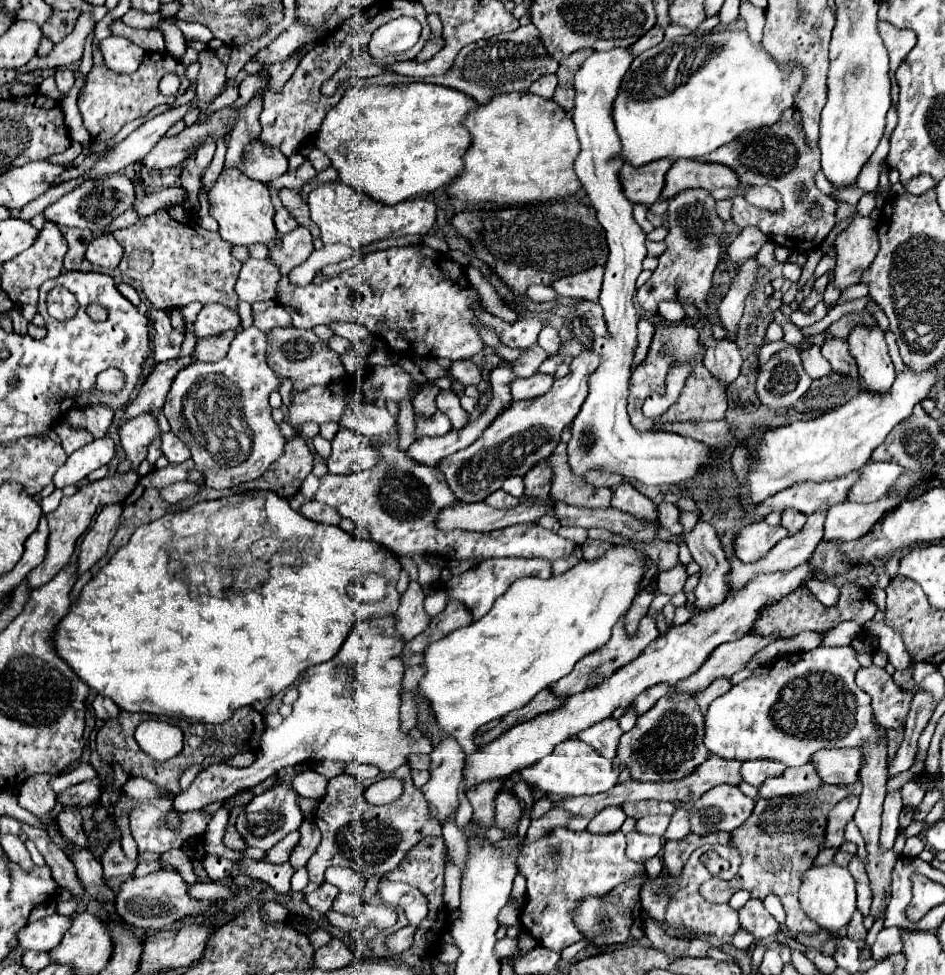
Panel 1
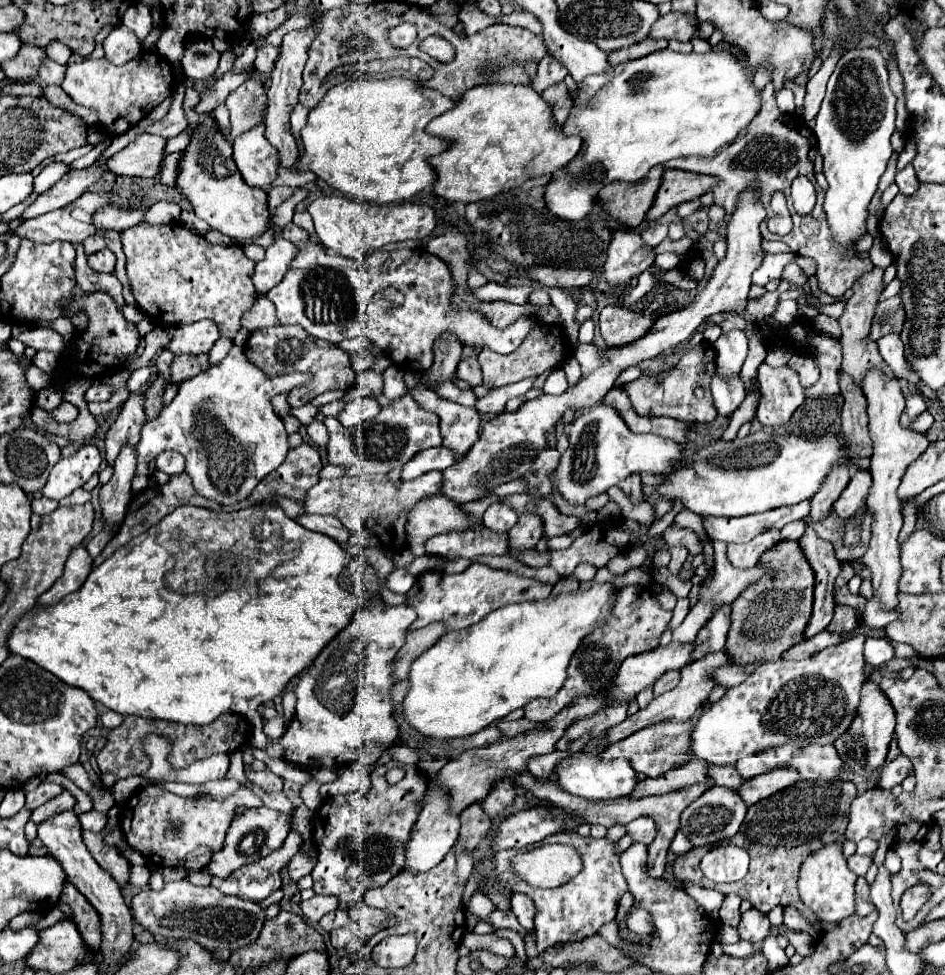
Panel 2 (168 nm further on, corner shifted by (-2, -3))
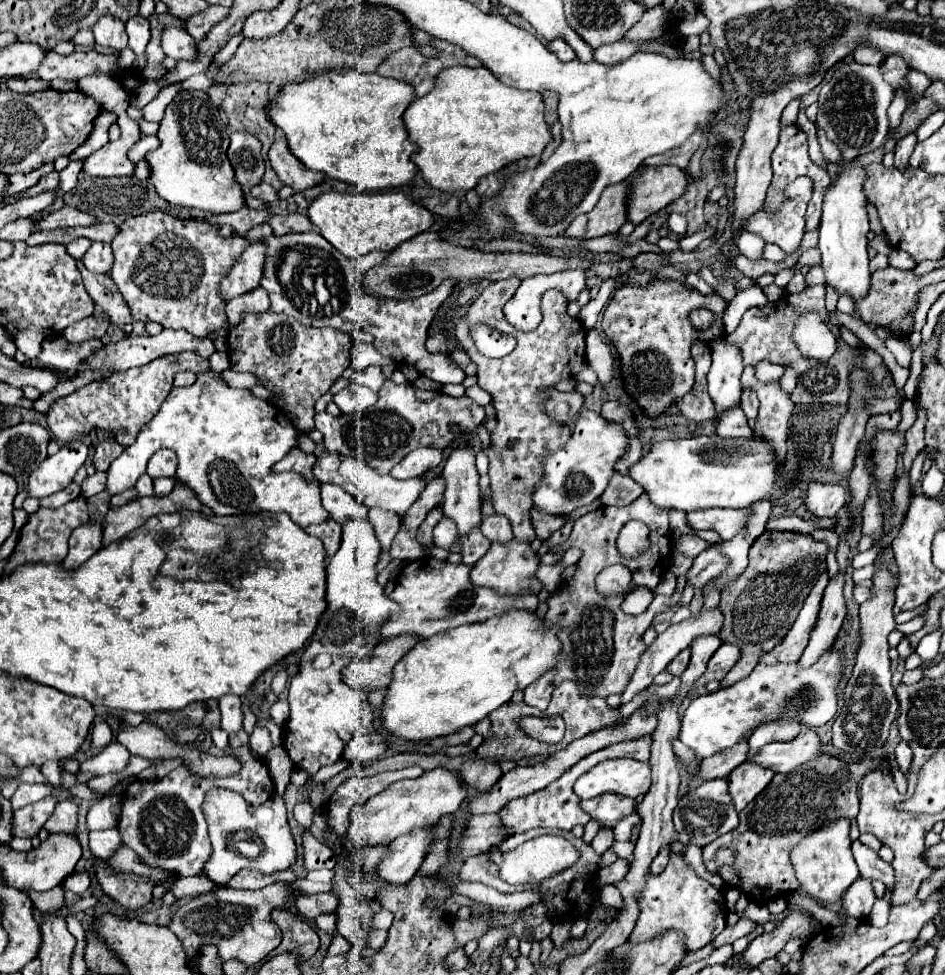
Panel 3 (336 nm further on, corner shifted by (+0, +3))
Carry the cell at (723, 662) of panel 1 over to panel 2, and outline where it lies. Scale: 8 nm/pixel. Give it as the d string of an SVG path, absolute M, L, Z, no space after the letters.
M718 651L718 653L712 653L700 661L684 667L682 679L676 685L676 689L672 689L660 697L654 697L654 701L646 709L638 709L638 713L626 717L626 721L622 721L622 725L618 725L618 729L612 729L610 733L606 733L606 747L620 739L626 739L630 733L636 733L638 729L642 729L646 725L656 725L658 721L688 721L698 711L700 703L704 703L706 697L710 695L710 691L714 689L714 681L710 679L710 675L716 667L722 667L722 665L732 665L732 661L726 657L724 651Z

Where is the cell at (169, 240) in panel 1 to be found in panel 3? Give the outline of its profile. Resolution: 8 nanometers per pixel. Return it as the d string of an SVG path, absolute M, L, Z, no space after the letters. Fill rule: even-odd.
M162 211L144 213L126 219L112 239L114 265L110 277L124 295L136 321L156 321L162 327L186 329L196 337L208 337L220 331L226 317L226 299L220 293L220 281L230 273L236 259L248 247L248 239L232 235L222 237L218 229L202 219L180 219ZM154 243L154 271L136 271L144 249Z

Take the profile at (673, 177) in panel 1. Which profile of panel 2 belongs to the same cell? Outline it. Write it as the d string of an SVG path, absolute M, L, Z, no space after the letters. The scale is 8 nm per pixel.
M666 169L662 173L662 185L656 193L656 201L646 213L646 221L656 221L658 217L662 217L672 207L678 207L680 203L698 199L706 191L712 191L714 185L716 185L716 181L710 175Z

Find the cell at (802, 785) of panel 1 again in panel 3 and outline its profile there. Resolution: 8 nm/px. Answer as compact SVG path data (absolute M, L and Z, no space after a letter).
M746 761L728 775L730 795L734 799L736 811L742 811L774 777L772 769L766 769L758 763Z

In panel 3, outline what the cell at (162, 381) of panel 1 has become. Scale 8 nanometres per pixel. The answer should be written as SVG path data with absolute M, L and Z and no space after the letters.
M106 439L106 441L102 441L98 447L96 447L96 455L94 455L94 465L96 465L96 469L98 471L106 471L108 467L110 467L110 463L118 457L118 455L122 455L122 451L124 451L126 447L122 445L120 447L120 443L116 441L116 439Z

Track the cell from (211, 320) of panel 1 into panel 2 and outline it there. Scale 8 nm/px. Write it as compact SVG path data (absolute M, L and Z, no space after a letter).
M202 319L202 321L190 323L190 325L176 327L166 349L172 351L174 355L208 353L218 337L220 337L220 333L218 333L216 323L210 319Z

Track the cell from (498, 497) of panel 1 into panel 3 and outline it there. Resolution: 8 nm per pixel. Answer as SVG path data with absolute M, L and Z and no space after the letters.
M494 513L490 517L484 517L482 523L480 523L480 529L482 529L482 533L490 541L506 543L512 537L512 523L504 515L500 515L500 513Z

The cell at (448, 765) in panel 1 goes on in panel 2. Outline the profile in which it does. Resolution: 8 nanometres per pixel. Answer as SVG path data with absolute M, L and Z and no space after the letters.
M432 789L430 797L426 797L426 801L424 801L418 821L414 823L414 827L410 831L410 839L406 843L404 869L410 869L414 873L422 873L422 871L436 867L446 857L446 853L454 847L454 843L458 839L458 829L460 829L460 817L450 813L450 799L446 799L446 793Z

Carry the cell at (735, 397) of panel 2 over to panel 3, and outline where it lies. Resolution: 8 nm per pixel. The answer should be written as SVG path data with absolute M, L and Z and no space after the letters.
M730 407L720 413L716 419L716 435L720 437L752 437L752 429L748 427L748 419L742 407Z

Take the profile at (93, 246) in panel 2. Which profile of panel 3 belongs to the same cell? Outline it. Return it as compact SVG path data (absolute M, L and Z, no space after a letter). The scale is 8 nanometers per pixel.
M76 239L76 241L68 243L66 249L70 249L70 255L72 255L74 259L82 259L82 255L88 251L90 245L92 245L90 239Z

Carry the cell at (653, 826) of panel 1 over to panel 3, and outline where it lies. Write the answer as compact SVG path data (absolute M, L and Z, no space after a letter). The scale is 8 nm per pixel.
M632 813L628 817L624 817L616 827L614 827L614 835L616 835L616 841L630 841L632 837L632 829L640 823L640 815L638 813Z

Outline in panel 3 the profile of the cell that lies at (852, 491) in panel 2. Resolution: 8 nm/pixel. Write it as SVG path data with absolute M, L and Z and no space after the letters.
M810 483L808 487L806 507L816 517L836 517L846 503L848 503L848 489L844 485Z

